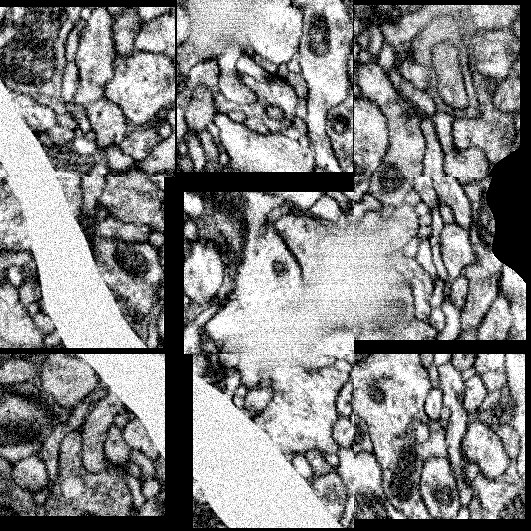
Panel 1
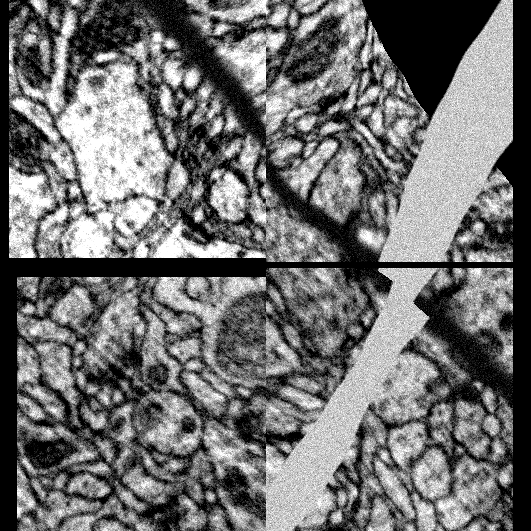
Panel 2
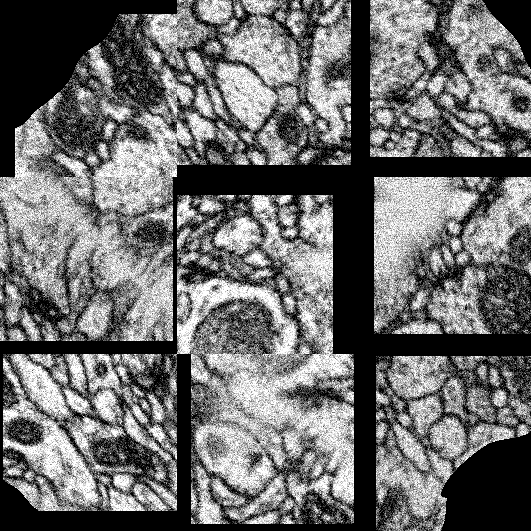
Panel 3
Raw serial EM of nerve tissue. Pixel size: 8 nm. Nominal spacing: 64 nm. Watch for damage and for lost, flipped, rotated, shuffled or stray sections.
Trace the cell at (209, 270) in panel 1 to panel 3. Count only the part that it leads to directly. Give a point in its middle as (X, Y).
(234, 233)

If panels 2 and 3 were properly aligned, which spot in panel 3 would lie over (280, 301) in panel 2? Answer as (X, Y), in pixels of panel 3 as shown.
(294, 322)

